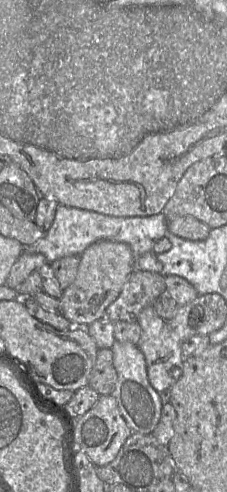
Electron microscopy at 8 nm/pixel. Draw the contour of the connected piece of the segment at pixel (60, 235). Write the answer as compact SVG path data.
M58 204L53 223L44 237L24 247L23 252L40 253L45 256L47 263L52 263L65 256L80 256L91 244L109 240L129 245L136 261L145 253L152 252L155 242L167 235L167 220L163 213L145 217L118 217Z

